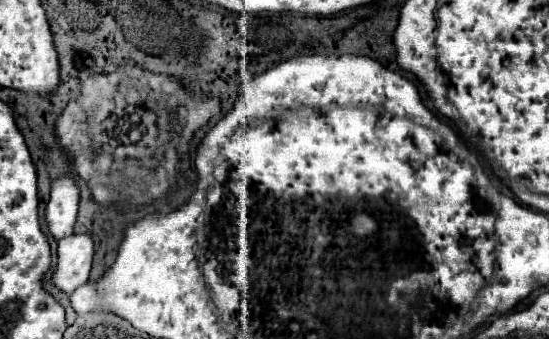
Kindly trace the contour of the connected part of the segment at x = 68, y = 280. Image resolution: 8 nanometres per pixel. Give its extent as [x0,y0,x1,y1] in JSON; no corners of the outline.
[53,233,93,295]

